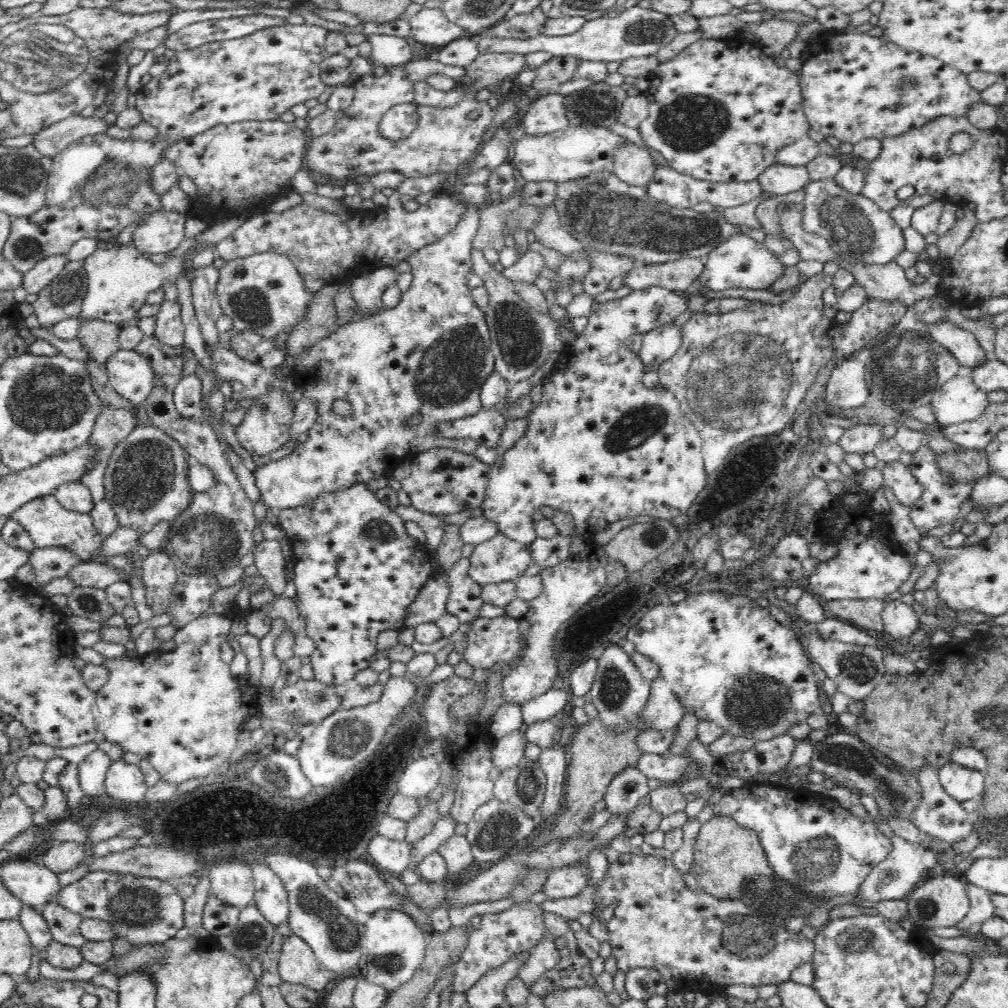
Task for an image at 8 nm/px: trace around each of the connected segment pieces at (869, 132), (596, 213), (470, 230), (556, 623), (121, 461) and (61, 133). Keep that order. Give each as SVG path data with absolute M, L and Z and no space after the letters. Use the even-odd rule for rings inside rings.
M825 31L816 38L810 40L801 57L802 68L799 70L799 83L802 89L802 106L807 116L807 121L811 128L822 133L823 136L832 134L840 142L849 142L854 146L860 143L863 138L878 138L882 140L886 137L895 137L911 130L924 126L927 122L933 121L939 116L959 116L964 117L966 111L974 105L985 103L982 100L981 93L974 90L968 82L967 74L960 70L954 69L952 66L947 66L940 61L940 58L932 58L919 52L908 52L892 42L886 42L883 37L874 37L868 33L845 33L845 31Z
M615 171L612 176L593 176L557 184L554 206L562 228L582 242L585 248L609 251L638 261L639 264L663 264L684 258L710 255L720 243L741 234L742 230L725 221L718 211L698 213L694 209L677 209L654 200L647 189L622 182Z
M466 204L465 213L460 217L454 231L450 231L442 240L434 242L434 244L430 244L424 249L415 250L414 254L410 254L410 256L406 258L405 262L412 267L414 280L410 283L410 289L403 294L402 300L396 308L385 308L374 317L366 317L365 319L340 326L336 332L332 332L330 336L316 342L311 349L306 349L303 353L298 355L298 368L296 368L296 372L294 372L292 378L294 382L298 384L298 387L302 387L303 396L315 402L315 405L318 407L319 415L314 426L308 431L309 437L305 442L297 443L295 449L280 460L270 461L268 464L254 468L253 473L255 474L255 481L257 482L258 488L260 488L261 498L270 509L276 511L305 506L304 504L306 504L306 502L318 498L320 494L336 492L336 490L348 488L348 486L352 486L352 484L356 484L356 482L367 483L370 480L380 480L380 478L384 478L388 472L395 471L398 467L402 466L405 460L412 460L415 455L428 449L453 448L466 454L474 454L478 445L476 441L440 440L440 438L435 438L432 432L434 432L434 426L440 424L440 422L460 420L480 411L482 409L481 388L484 382L490 377L490 374L495 371L495 356L490 348L491 334L489 333L489 328L485 320L485 312L482 312L476 305L473 296L471 296L475 291L471 290L468 286L469 284L467 284L469 282L467 277L472 269L471 255L474 253L473 241L479 229L479 208L475 205ZM338 398L347 400L351 404L351 413L347 417L338 417L338 415L332 411L332 403L338 400ZM416 413L421 414L421 423L417 427L407 430L404 427L404 420Z
M588 540L585 550L579 555L572 555L568 560L539 572L539 579L542 580L542 594L538 598L522 601L516 597L504 607L504 614L518 620L527 620L531 627L520 664L504 675L502 688L505 701L501 706L504 706L506 702L516 702L522 706L528 700L557 688L559 682L556 679L560 677L558 676L558 658L554 657L556 656L556 646L554 646L556 632L584 604L588 604L594 596L597 596L602 586L606 584L606 567L609 562L605 547L593 540Z
M136 426L130 434L122 441L118 442L106 466L105 499L112 505L116 512L119 526L129 526L141 534L148 534L156 524L168 521L170 524L184 510L190 507L193 492L188 482L188 470L190 463L186 463L185 450L180 443L171 436L168 436L157 426Z
M76 115L38 132L34 135L32 145L34 145L40 154L48 156L51 159L60 154L68 144L82 140L86 136L102 136L106 134L106 128L109 124L103 118L96 116L84 117Z

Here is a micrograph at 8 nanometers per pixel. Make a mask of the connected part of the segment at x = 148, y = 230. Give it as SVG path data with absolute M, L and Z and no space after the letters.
M163 208L149 214L139 222L133 244L140 253L167 254L175 250L184 240L188 214L165 211Z

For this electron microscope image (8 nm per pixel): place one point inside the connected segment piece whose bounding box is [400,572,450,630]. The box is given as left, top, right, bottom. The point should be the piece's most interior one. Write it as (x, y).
(431, 603)

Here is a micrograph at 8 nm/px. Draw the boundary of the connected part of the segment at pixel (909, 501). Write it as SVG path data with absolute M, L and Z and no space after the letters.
M896 460L886 463L881 472L884 480L881 488L884 489L884 486L890 488L902 506L914 506L914 502L920 500L924 487L916 481L908 465Z

